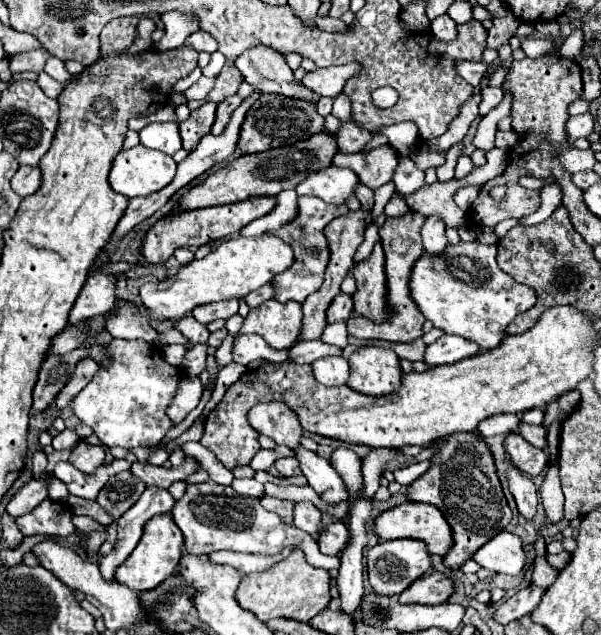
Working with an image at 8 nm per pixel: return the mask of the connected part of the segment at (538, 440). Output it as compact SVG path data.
M522 422L520 424L520 436L524 436L524 440L528 440L536 448L546 446L546 430L542 426L530 426L530 424Z

